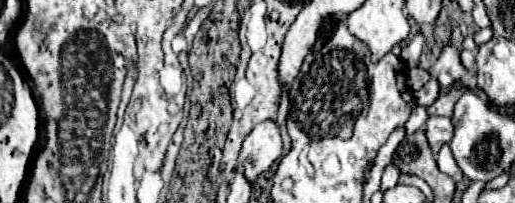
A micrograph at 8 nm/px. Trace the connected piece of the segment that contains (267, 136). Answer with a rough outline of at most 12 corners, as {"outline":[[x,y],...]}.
{"outline":[[273,120],[257,124],[241,148],[247,180],[281,156]]}

